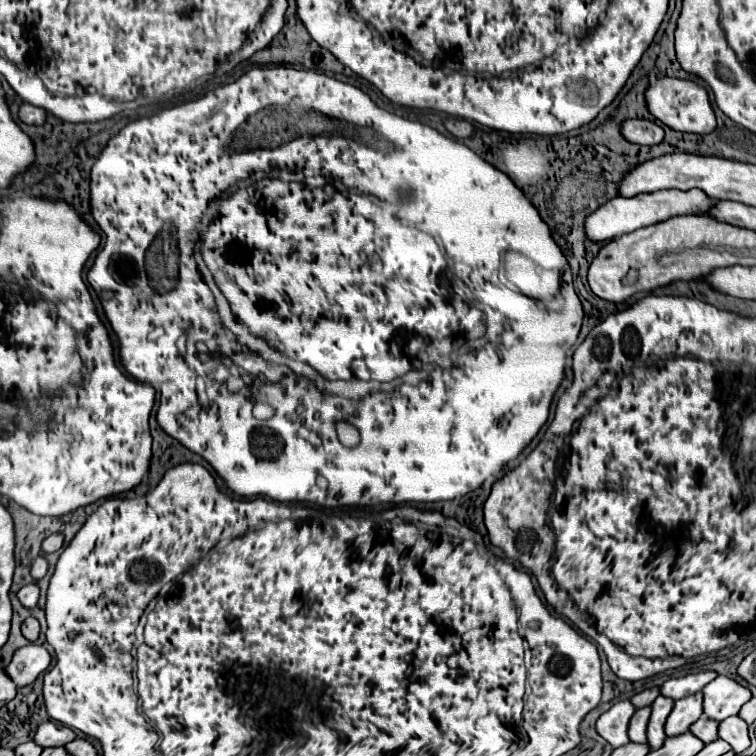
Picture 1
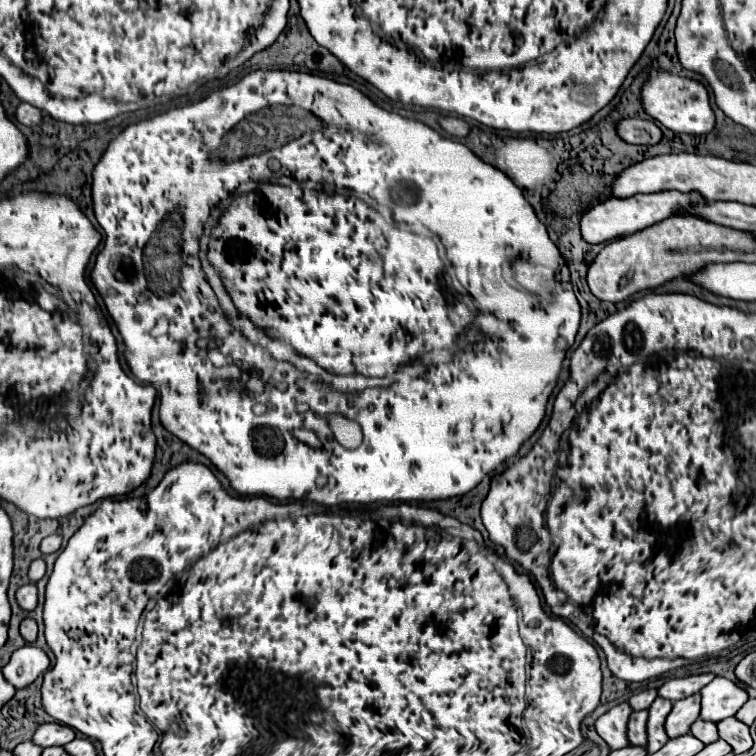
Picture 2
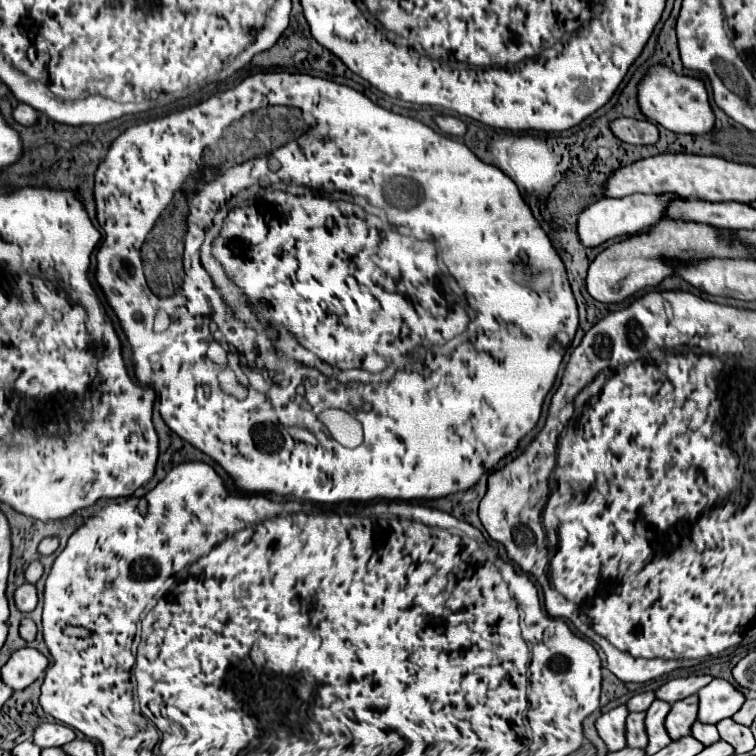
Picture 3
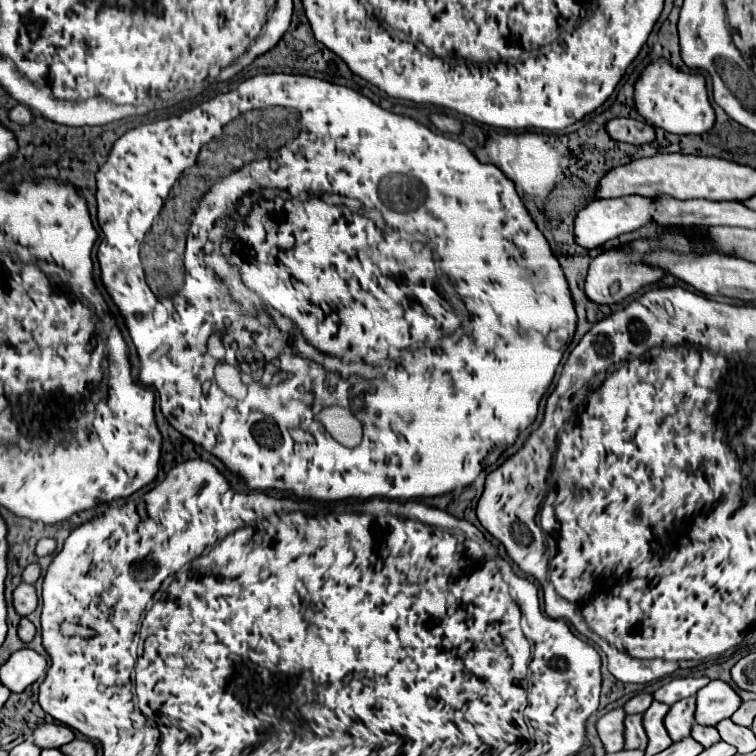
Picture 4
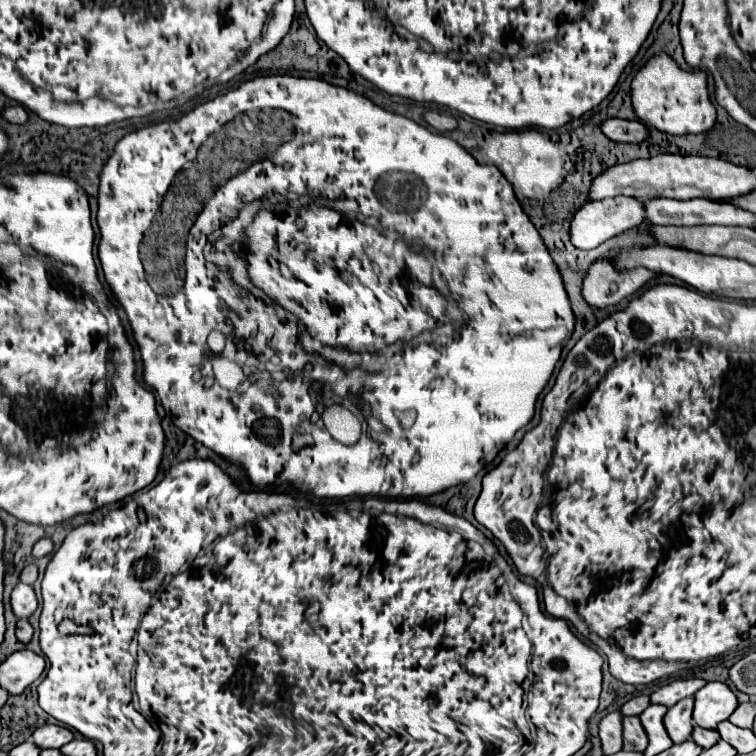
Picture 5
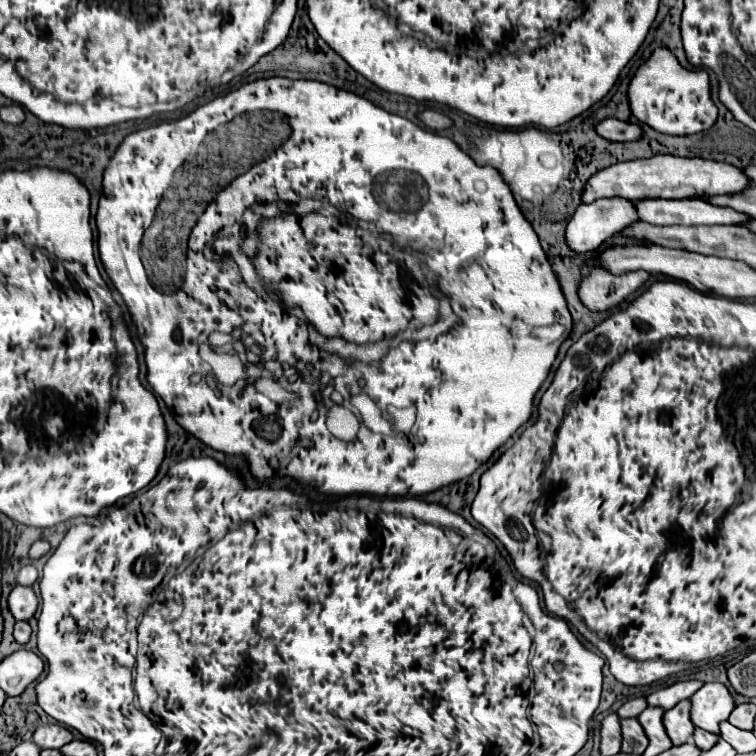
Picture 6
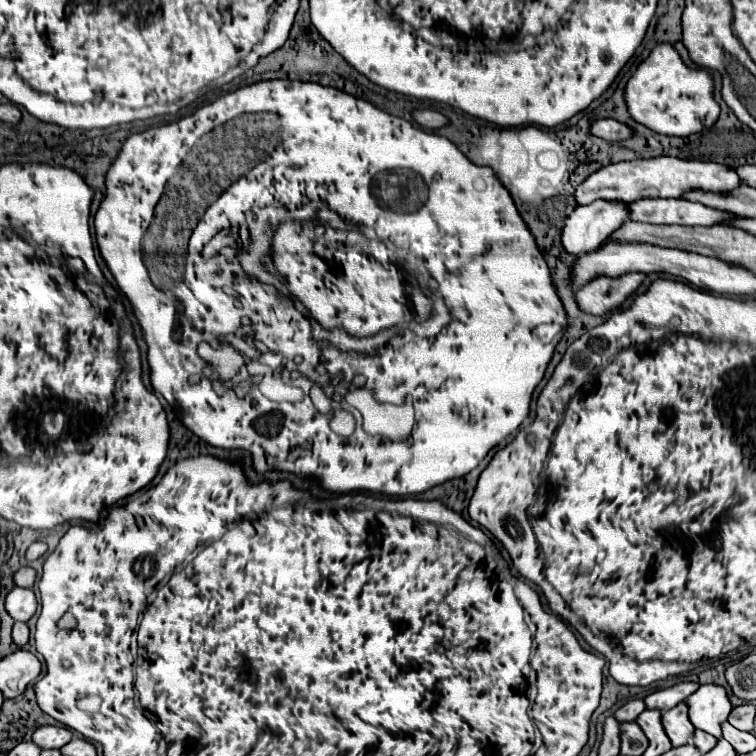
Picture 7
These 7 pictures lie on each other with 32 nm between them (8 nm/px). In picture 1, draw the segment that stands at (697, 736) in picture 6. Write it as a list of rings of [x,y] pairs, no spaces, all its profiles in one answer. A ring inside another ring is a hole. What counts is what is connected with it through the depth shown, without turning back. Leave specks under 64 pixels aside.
[[[702,716],[702,718],[698,718],[698,720],[690,726],[690,732],[692,732],[694,736],[698,736],[704,744],[714,742],[714,740],[718,738],[718,722],[712,720],[712,718]]]

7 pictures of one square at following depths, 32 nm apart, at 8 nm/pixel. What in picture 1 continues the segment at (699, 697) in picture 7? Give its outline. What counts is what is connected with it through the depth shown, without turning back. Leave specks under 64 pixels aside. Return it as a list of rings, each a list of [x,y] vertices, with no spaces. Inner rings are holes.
[[[718,676],[718,678],[714,678],[710,684],[704,686],[704,716],[722,722],[722,720],[728,718],[728,716],[736,716],[736,714],[740,712],[740,708],[742,708],[750,698],[752,698],[752,692],[750,692],[746,686],[742,686],[740,682],[728,678],[728,676]]]

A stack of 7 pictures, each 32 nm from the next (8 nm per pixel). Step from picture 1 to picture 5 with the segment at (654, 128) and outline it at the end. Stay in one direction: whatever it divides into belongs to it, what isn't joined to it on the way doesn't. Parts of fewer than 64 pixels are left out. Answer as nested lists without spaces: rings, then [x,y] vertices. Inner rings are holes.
[[[610,118],[602,126],[602,132],[614,140],[614,142],[630,142],[630,144],[640,144],[650,138],[648,126],[644,126],[638,120],[622,120],[622,118]]]

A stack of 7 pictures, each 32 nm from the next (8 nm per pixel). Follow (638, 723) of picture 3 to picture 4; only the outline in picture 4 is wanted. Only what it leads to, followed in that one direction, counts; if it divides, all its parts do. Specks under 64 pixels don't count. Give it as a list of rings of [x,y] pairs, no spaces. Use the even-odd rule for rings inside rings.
[[[628,714],[624,724],[626,724],[626,732],[624,732],[626,746],[624,748],[644,750],[648,744],[648,738],[646,738],[646,730],[642,726],[642,714]]]

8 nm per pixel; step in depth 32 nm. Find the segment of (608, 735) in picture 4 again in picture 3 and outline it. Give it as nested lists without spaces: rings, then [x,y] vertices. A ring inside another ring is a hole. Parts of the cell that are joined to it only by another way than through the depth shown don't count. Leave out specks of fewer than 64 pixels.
[[[626,704],[612,708],[610,712],[602,714],[596,720],[596,730],[600,734],[600,738],[606,742],[608,750],[622,750],[626,746],[626,736],[624,736],[624,724],[628,718],[628,708]]]

